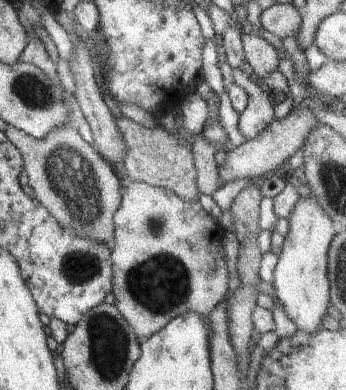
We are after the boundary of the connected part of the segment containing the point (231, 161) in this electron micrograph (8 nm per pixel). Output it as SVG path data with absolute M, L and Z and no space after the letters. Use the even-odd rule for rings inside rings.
M302 104L301 106L295 105L293 112L289 112L281 120L275 118L265 130L259 133L259 136L245 140L236 147L229 147L223 164L218 166L218 175L223 186L234 180L245 178L251 182L251 180L273 174L277 166L282 166L285 160L291 158L299 148L302 148L310 130L318 124L315 115L307 107L303 107Z

